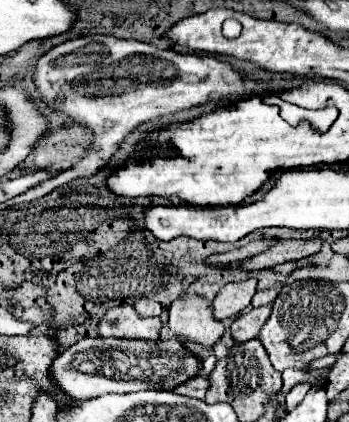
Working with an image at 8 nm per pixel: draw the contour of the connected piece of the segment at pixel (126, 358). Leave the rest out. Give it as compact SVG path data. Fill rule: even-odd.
M84 338L60 352L50 366L50 380L74 400L96 398L102 394L128 394L138 390L172 390L182 380L200 374L202 364L184 350L180 340L118 340Z

